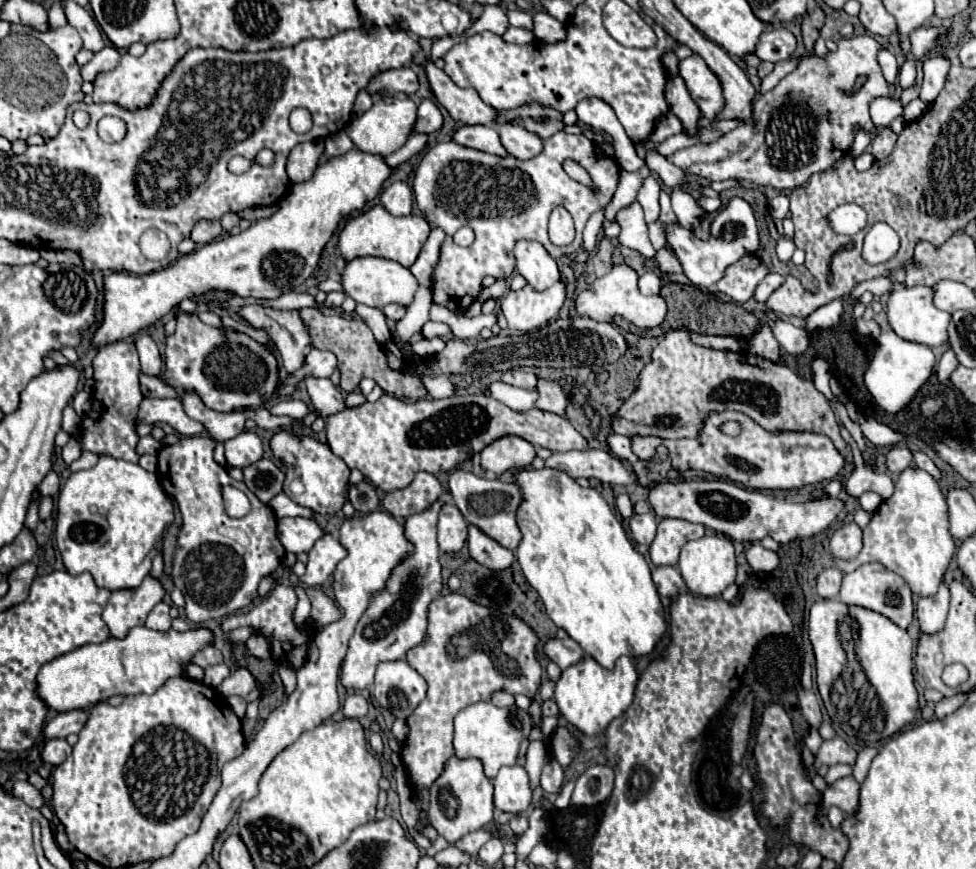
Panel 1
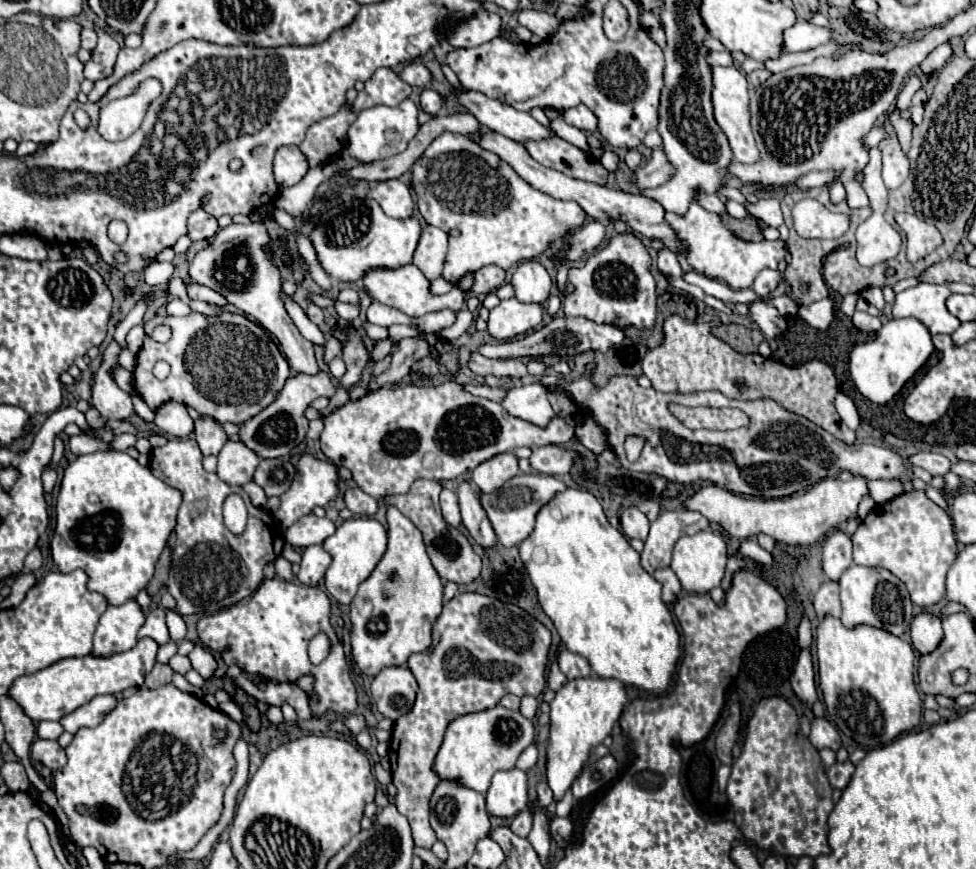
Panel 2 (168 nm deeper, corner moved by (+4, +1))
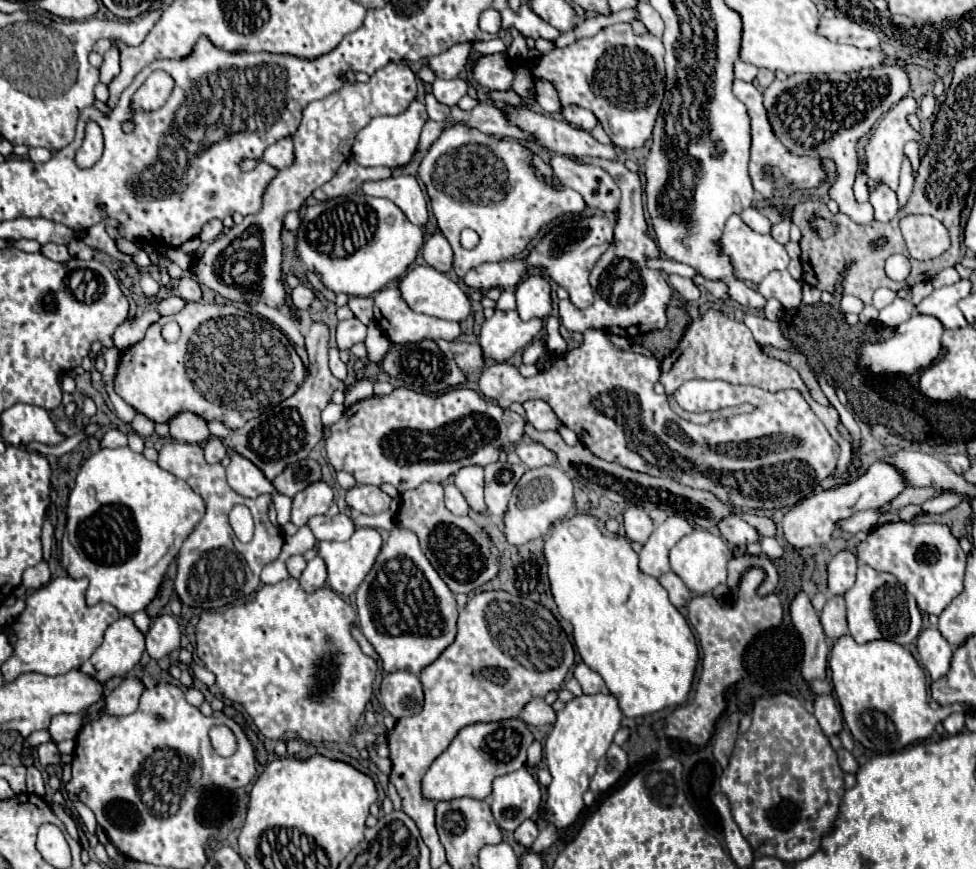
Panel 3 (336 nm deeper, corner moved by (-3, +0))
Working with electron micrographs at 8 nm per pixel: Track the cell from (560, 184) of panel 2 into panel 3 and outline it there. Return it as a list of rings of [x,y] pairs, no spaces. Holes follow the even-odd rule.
[[[534,155],[530,163],[532,163],[532,167],[536,169],[536,175],[538,175],[540,179],[544,179],[546,183],[550,183],[554,189],[562,189],[562,183],[560,183],[560,179],[554,175],[552,167],[540,159],[540,155]]]

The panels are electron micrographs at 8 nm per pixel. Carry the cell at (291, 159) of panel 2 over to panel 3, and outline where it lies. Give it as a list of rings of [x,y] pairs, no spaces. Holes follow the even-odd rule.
[[[280,139],[274,145],[270,145],[264,153],[264,161],[270,163],[276,169],[286,169],[294,163],[294,143],[292,139]]]

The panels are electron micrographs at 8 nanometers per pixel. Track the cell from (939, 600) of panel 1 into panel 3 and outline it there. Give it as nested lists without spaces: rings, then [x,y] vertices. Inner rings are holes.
[[[928,627],[918,635],[918,653],[932,679],[940,679],[948,673],[954,653],[952,649],[954,647],[942,637],[938,629]]]

